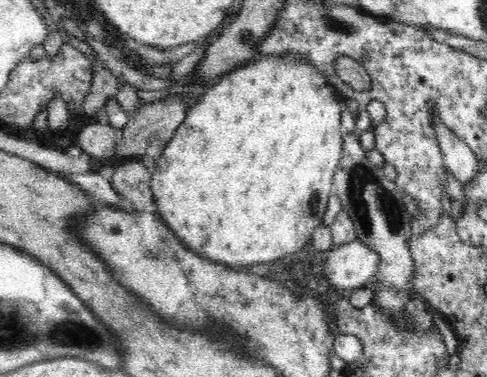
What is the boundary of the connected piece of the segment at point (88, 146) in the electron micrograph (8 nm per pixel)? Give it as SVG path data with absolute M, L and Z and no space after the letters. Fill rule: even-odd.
M87 123L76 135L76 141L82 152L93 158L105 158L115 148L116 128L110 124ZM110 152L110 153L109 153Z

